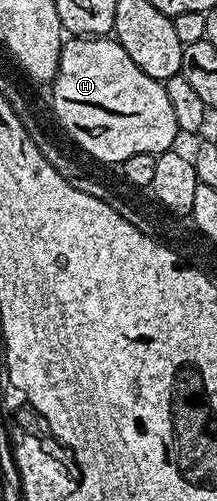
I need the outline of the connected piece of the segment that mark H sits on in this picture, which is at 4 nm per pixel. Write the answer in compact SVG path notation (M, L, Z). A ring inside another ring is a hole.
M73 36L62 45L59 56L59 72L53 77L53 114L61 126L77 141L81 150L86 150L101 162L126 162L131 156L140 154L164 154L174 149L173 141L179 138L175 124L175 112L171 112L171 100L167 100L164 85L158 79L147 76L123 52L123 48L112 37L82 38Z

